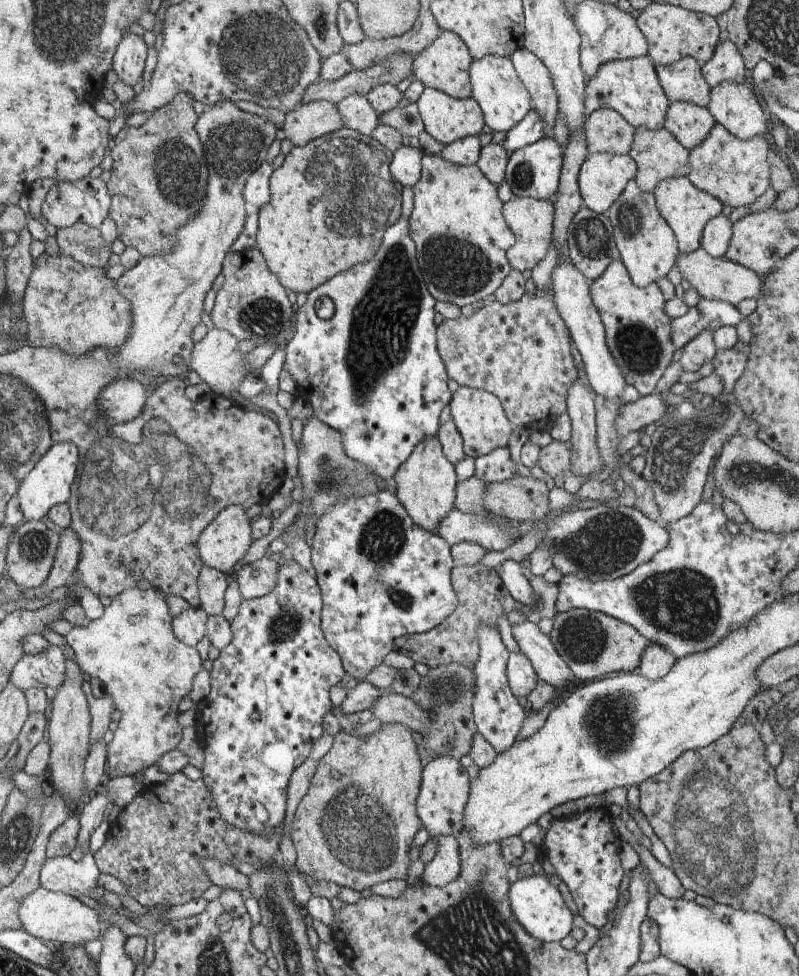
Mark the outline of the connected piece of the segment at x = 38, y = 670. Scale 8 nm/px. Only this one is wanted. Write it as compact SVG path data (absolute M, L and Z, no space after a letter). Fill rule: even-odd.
M49 645L42 653L24 654L14 666L9 684L22 691L27 688L57 688L64 679L65 661L59 647Z

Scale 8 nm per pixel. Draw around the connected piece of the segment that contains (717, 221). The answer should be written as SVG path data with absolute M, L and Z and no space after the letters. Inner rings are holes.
M719 213L705 223L700 238L700 246L712 257L721 257L726 251L732 233L732 222Z

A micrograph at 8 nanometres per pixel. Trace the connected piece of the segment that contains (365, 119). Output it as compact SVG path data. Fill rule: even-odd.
M363 94L345 97L336 103L336 106L342 115L344 128L358 131L362 135L370 135L378 124L377 114Z

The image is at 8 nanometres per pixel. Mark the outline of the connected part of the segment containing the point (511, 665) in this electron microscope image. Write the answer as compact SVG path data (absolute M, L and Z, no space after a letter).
M521 651L509 652L506 662L506 677L509 690L516 697L526 697L539 680L529 659Z

